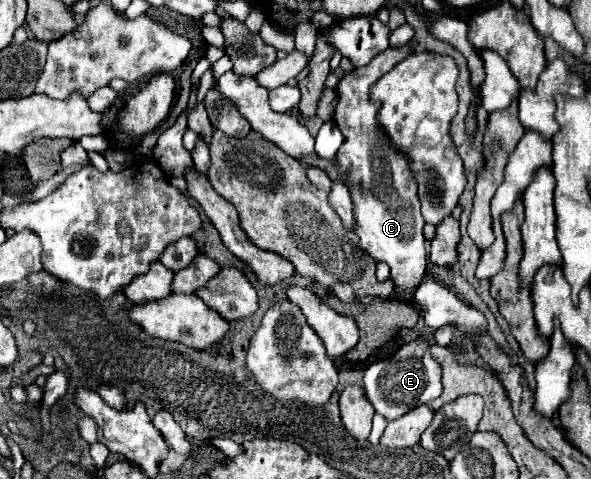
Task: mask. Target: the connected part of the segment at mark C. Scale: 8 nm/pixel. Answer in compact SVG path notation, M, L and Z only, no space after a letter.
M408 46L388 48L366 66L342 76L336 88L338 104L334 112L334 122L344 134L344 144L334 160L344 174L354 204L354 234L360 238L360 246L374 260L382 260L390 266L390 278L394 280L398 292L412 290L426 272L428 256L422 236L424 218L420 216L416 182L408 170L408 160L394 152L388 138L376 128L376 112L380 106L368 98L368 90L382 74L392 70L394 64L404 60L410 52L412 50Z

